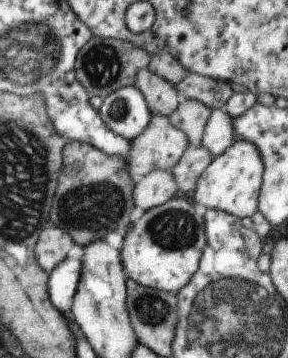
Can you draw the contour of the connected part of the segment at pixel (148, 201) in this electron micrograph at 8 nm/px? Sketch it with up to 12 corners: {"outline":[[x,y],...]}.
{"outline":[[164,170],[145,174],[133,188],[138,213],[172,199],[176,183]]}

